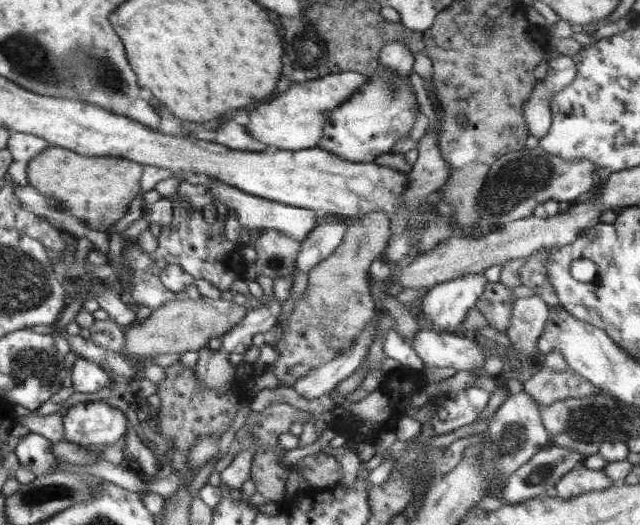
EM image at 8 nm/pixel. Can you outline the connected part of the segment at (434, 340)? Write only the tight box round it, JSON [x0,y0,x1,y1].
[412,328,486,371]

